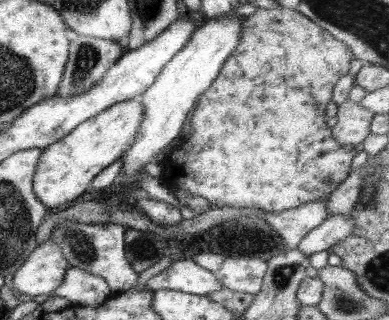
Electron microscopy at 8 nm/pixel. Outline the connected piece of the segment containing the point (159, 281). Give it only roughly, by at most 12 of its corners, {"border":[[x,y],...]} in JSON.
{"border":[[193,259],[173,261],[144,287],[202,296],[224,288]]}

